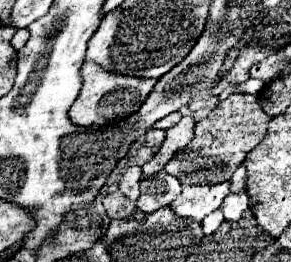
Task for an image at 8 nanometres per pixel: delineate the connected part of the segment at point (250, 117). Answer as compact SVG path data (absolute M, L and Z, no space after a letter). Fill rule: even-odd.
M231 95L195 125L191 143L175 153L163 171L175 175L183 185L213 185L229 181L245 155L261 143L269 121L271 115L263 111L257 95Z

